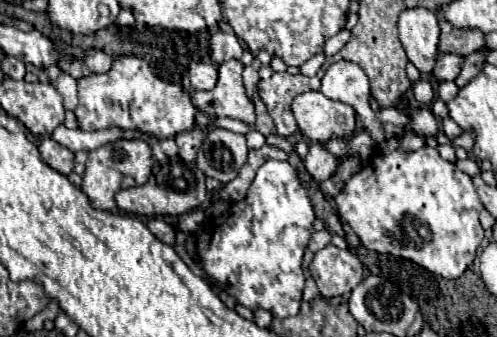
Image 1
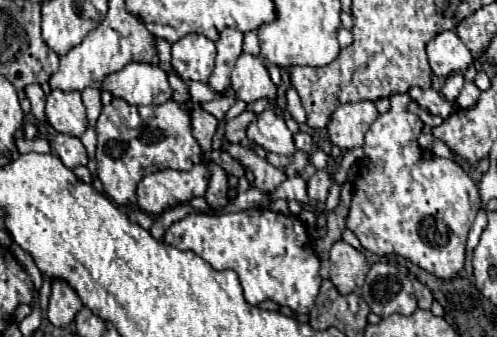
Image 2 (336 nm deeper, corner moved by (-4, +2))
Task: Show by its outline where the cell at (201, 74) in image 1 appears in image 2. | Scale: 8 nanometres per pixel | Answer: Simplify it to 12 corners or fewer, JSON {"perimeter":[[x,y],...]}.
{"perimeter":[[204,35],[172,43],[182,79],[206,83],[216,47]]}

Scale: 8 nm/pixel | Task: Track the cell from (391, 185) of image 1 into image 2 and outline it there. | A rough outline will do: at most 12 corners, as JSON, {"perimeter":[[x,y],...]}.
{"perimeter":[[408,93],[366,135],[346,227],[440,279],[464,267],[478,187],[424,161]]}

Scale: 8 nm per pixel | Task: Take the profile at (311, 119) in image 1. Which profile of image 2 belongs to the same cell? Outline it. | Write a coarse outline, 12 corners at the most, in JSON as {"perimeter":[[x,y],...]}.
{"perimeter":[[372,101],[346,103],[326,129],[342,151],[362,147],[376,121]]}

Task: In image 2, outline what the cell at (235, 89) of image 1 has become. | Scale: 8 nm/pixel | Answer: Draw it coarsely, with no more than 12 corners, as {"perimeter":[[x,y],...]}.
{"perimeter":[[250,53],[232,69],[232,89],[246,103],[276,97],[266,65]]}

